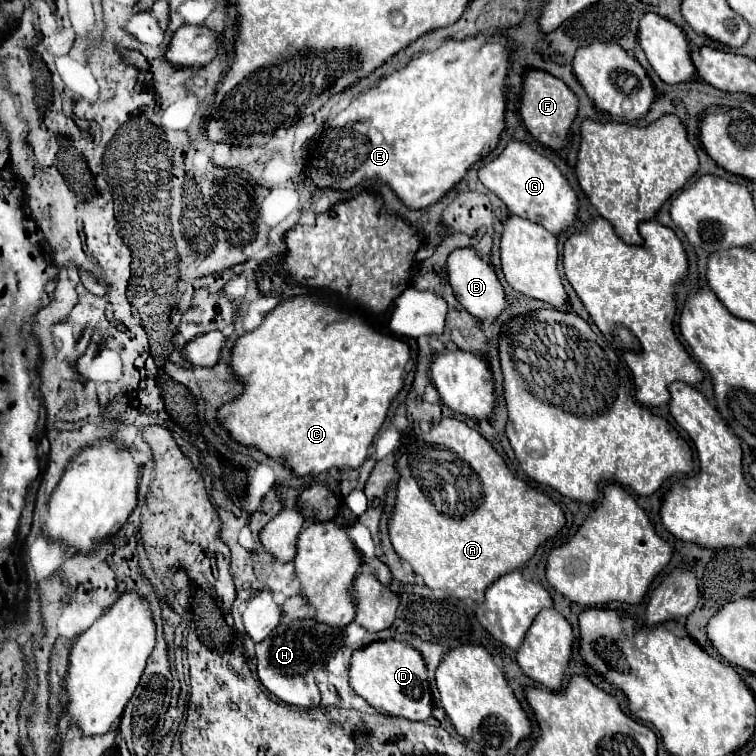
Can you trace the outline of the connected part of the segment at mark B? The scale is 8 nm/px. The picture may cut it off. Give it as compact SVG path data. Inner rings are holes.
M458 249L448 257L448 277L450 277L450 285L454 289L456 299L460 301L460 305L472 315L476 317L480 323L484 321L494 321L500 317L500 313L504 309L508 309L508 299L504 295L504 289L492 269L490 263L486 263L484 259L480 259L472 249Z

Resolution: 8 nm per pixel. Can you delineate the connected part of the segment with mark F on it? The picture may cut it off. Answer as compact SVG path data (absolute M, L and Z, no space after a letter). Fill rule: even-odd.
M528 71L524 79L520 115L526 129L532 133L536 141L546 147L560 147L568 141L568 133L574 117L578 115L578 97L568 89L564 81L546 73L546 71Z

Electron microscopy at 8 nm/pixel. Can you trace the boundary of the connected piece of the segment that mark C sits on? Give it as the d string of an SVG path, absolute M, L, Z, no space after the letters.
M296 295L282 299L264 323L242 335L232 351L232 369L246 383L246 391L218 411L218 419L230 435L254 445L268 457L284 459L296 475L326 473L332 467L360 467L374 435L380 431L392 399L404 387L404 369L410 361L410 345L374 329L364 313L342 307L338 299L322 295Z

